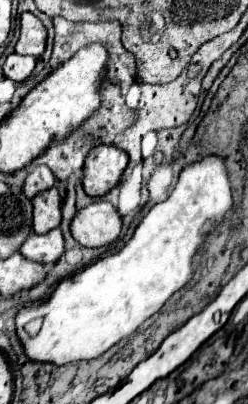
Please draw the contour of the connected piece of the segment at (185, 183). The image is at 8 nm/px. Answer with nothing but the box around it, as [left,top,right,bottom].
[16,155,232,365]

